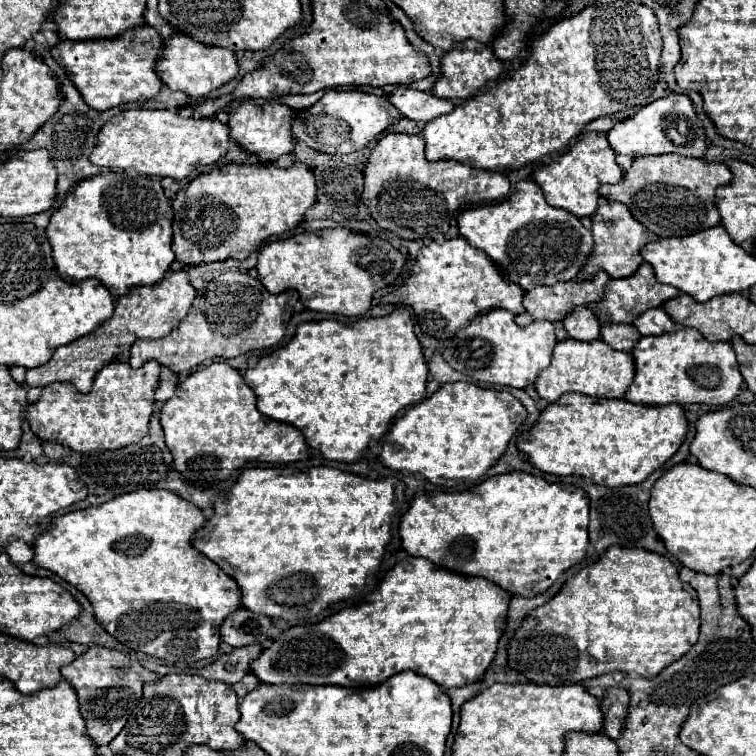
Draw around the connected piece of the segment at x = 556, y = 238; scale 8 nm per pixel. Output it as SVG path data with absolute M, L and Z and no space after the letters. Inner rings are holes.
M530 178L520 180L514 192L502 202L464 210L458 216L458 232L474 248L484 250L500 272L526 292L536 286L574 280L594 244L590 230L580 218L550 206L542 196L540 186Z

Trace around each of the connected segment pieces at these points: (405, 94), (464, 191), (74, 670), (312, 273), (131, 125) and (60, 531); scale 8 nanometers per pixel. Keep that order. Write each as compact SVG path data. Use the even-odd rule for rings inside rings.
M398 86L390 96L390 104L400 110L402 116L414 122L430 122L442 114L448 114L454 104L450 100L436 98L432 92L420 92L414 88Z
M386 134L374 146L364 168L362 202L384 230L406 240L434 240L450 228L450 212L508 196L506 174L472 168L454 160L428 162L424 158L424 138L420 134Z
M90 646L72 664L62 668L62 676L78 694L86 734L96 746L106 746L120 734L130 712L136 708L136 702L142 698L142 684L158 680L154 672L146 670L144 666L136 666L136 662L126 654L104 646Z
M348 228L316 230L264 244L258 250L258 280L270 294L298 290L307 309L326 314L364 316L372 294L390 286L402 272L406 258L386 240Z
M134 108L112 116L98 132L90 162L108 168L134 168L144 176L170 176L184 180L196 166L220 160L228 150L228 126L212 118L182 118L168 110Z
M136 490L136 492L128 492L122 496L112 498L110 502L104 502L100 506L92 506L86 510L74 510L70 514L58 516L54 526L50 530L46 530L42 536L36 538L34 542L34 558L32 564L46 568L54 574L58 574L62 580L66 580L70 586L74 586L76 590L80 590L90 604L94 606L94 616L96 620L104 626L104 630L114 636L118 642L122 642L124 646L144 652L148 656L156 656L168 662L196 662L196 660L204 660L204 658L212 658L218 652L218 644L220 644L220 624L224 622L224 618L228 614L232 614L232 610L240 608L240 588L236 588L236 582L232 582L232 578L228 578L228 574L224 574L212 560L204 558L198 550L192 548L190 538L192 534L206 522L202 510L198 506L194 506L192 502L186 502L184 498L176 496L174 492L168 490Z

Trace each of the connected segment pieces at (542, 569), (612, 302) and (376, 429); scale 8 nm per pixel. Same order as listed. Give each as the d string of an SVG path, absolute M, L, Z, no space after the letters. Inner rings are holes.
M526 472L492 476L464 492L416 494L410 508L400 516L400 542L410 556L420 556L436 566L464 576L480 576L512 596L538 596L570 566L586 558L588 546L588 496L574 484L546 482Z
M642 262L640 268L632 276L628 276L624 280L610 280L608 286L604 288L604 298L598 300L598 302L586 304L586 308L590 308L600 322L624 322L624 324L632 324L642 312L646 312L650 308L658 308L666 300L670 300L670 298L674 298L678 294L680 292L674 286L664 286L664 284L656 282L656 278L652 274L652 268L646 262Z
M396 308L382 318L360 318L354 322L319 320L304 322L296 328L294 338L258 360L252 370L244 372L246 384L258 398L258 410L276 422L290 424L302 432L306 442L320 450L326 460L354 462L372 440L380 440L380 428L386 428L398 410L426 398L428 364L422 346L414 334L408 308Z

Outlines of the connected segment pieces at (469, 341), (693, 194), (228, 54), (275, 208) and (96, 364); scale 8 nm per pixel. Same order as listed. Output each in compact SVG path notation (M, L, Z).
M494 308L470 320L468 326L460 328L442 350L442 356L454 370L470 376L476 382L526 388L534 384L540 370L550 366L554 346L556 336L552 322L534 320L522 328L514 322L512 312Z
M640 156L624 170L622 182L600 186L600 196L628 206L632 216L656 236L688 236L704 228L720 224L720 214L714 204L718 186L728 184L732 172L722 162L688 156Z
M176 32L172 38L164 40L164 50L156 60L156 74L168 88L186 92L192 98L202 98L208 92L228 84L238 74L238 64L232 50L224 50L220 46L204 46L186 34Z
M224 164L220 168L196 176L188 186L178 190L172 202L172 210L174 210L172 250L176 254L176 260L182 264L202 264L202 262L208 264L226 258L244 260L268 236L284 234L296 228L314 200L316 200L314 174L304 164L294 164L290 168L278 168L274 164L264 164L264 166Z
M168 272L154 286L132 288L128 294L116 300L116 308L112 318L98 324L90 334L78 338L68 346L60 346L50 362L40 368L26 370L26 386L48 386L52 382L70 382L78 392L88 394L94 382L96 372L110 364L118 354L130 350L130 346L138 338L162 338L166 336L190 310L192 300L196 298L196 290L190 286L188 276L184 272Z

